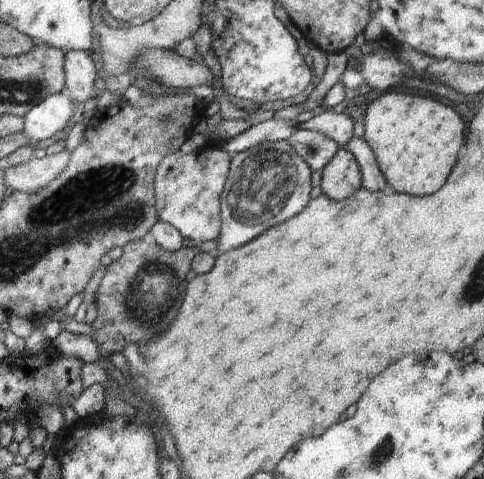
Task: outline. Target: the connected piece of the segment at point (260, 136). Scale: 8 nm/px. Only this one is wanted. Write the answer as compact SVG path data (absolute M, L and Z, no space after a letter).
M268 119L249 127L235 137L229 138L223 149L230 157L233 157L239 152L254 148L257 144L262 144L266 141L286 141L294 134L296 129L292 120Z

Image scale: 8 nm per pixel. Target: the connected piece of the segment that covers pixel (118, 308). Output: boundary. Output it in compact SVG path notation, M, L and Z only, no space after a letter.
M143 240L123 246L122 256L107 266L95 293L97 317L91 324L94 336L90 338L98 344L99 353L104 358L124 352L128 343L144 344L172 324L182 304L186 274L190 272L191 262L198 252L198 245L167 251L159 244L148 244Z

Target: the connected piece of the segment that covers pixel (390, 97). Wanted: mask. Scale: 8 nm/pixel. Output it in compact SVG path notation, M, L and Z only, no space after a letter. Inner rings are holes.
M387 92L366 109L363 139L372 149L386 182L396 192L430 196L438 192L458 160L464 146L464 120L458 112L434 98Z

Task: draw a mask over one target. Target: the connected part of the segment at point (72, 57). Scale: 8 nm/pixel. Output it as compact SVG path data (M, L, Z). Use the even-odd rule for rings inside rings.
M70 51L64 54L65 88L70 90L72 100L83 106L100 91L97 81L99 67L97 59L88 56L86 51Z

